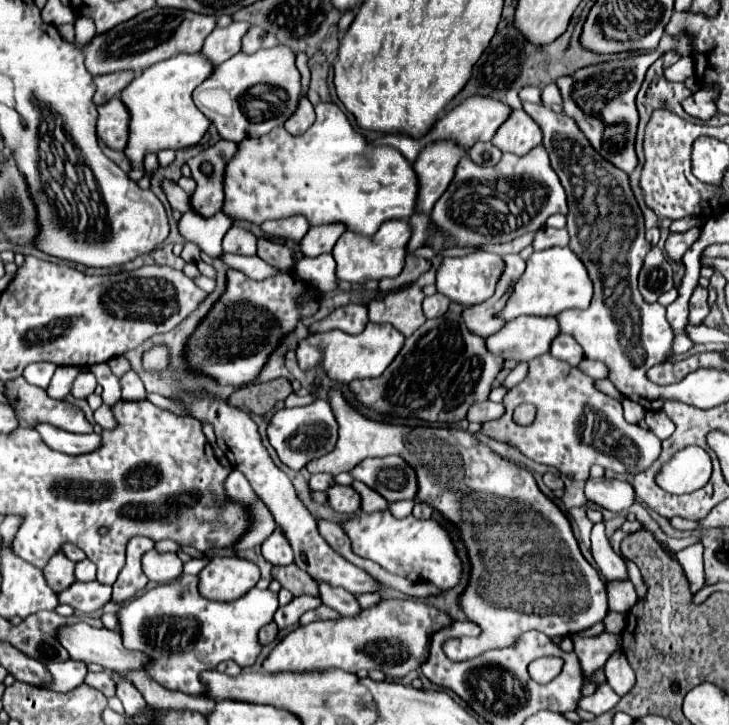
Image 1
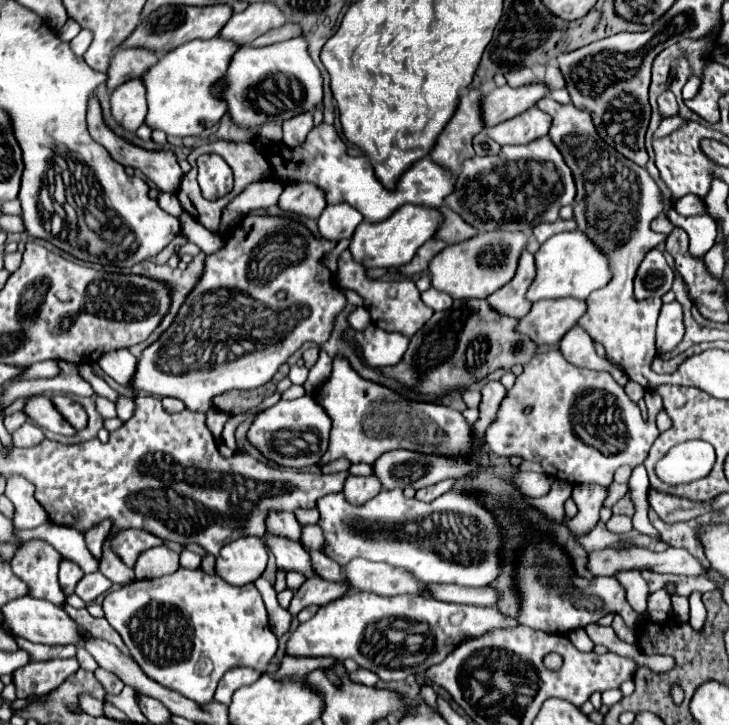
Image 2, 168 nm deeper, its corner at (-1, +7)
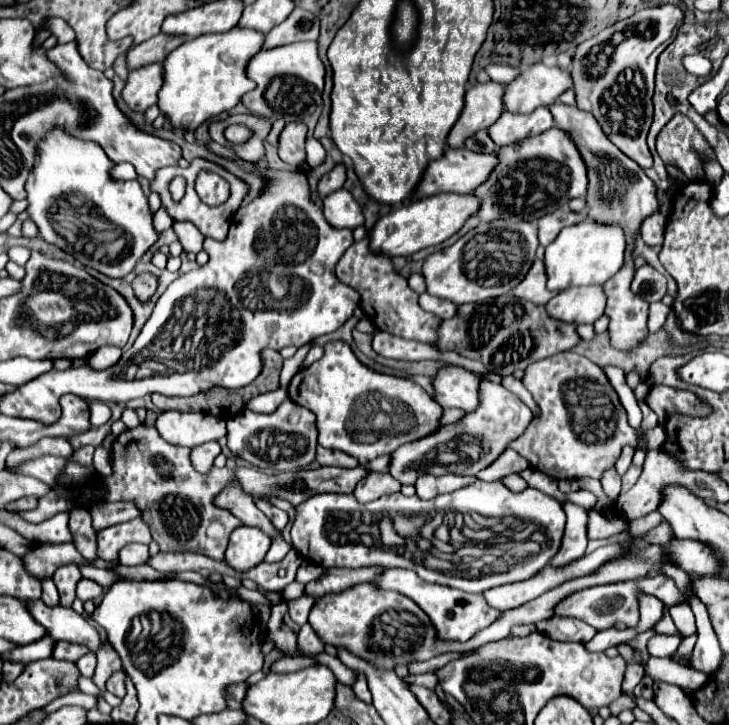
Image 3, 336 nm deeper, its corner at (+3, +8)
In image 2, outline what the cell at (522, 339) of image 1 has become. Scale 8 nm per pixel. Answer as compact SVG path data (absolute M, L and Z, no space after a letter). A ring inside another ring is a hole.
M576 298L540 300L534 302L530 312L518 320L516 332L524 332L538 346L558 344L560 338L578 322L584 314L586 302Z

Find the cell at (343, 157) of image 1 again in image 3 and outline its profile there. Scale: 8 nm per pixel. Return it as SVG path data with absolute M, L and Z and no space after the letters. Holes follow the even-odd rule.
M448 147L448 151L432 161L428 165L428 169L424 171L422 175L422 181L418 183L416 187L416 197L414 199L420 199L420 197L428 197L428 195L436 195L436 193L448 193L448 191L454 191L454 193L472 193L476 187L480 187L480 183L484 183L488 179L488 175L492 173L492 167L496 167L498 159L496 155L486 155L486 153L474 153L466 147L460 147L460 149L452 149Z

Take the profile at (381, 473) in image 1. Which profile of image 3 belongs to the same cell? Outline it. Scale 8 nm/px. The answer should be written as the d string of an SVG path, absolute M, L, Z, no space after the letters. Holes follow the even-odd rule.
M482 381L478 409L474 413L464 415L460 421L452 425L438 427L436 431L432 431L432 435L426 435L424 439L398 447L392 453L390 475L398 479L402 485L416 483L422 471L440 475L476 475L478 471L492 465L508 447L508 443L512 443L512 439L518 439L526 431L530 421L532 411L514 393L510 393L502 385Z

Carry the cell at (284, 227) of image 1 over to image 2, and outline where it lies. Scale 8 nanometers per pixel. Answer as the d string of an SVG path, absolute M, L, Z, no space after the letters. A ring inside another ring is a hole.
M288 184L278 200L280 210L316 220L326 208L324 192L314 184Z

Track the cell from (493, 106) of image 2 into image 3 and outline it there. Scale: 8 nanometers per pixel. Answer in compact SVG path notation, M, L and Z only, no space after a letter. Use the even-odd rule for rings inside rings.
M534 63L506 87L504 105L512 113L532 113L536 107L550 107L568 89L572 89L570 71Z

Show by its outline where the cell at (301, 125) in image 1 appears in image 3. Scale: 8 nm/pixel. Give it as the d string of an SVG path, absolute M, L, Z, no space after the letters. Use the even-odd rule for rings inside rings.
M288 123L280 135L278 143L278 155L284 163L292 167L300 167L306 161L306 125L300 123Z

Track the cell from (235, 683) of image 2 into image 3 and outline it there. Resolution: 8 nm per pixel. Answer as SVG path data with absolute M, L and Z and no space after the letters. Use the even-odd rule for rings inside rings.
M238 683L238 685L228 687L228 691L226 691L228 707L230 707L230 709L242 709L240 703L244 701L244 695L246 695L246 683Z

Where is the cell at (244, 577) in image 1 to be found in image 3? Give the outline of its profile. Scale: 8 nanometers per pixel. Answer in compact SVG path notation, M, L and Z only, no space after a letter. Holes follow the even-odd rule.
M240 525L232 531L230 543L226 549L226 561L238 571L248 571L264 561L264 555L270 549L270 539L258 527Z

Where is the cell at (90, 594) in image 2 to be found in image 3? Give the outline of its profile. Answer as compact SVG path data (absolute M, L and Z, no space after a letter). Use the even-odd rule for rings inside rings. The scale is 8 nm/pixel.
M82 579L80 583L78 583L78 599L82 599L82 601L86 601L86 599L96 599L96 597L100 597L102 595L102 585L98 585L96 581L90 581L90 579Z

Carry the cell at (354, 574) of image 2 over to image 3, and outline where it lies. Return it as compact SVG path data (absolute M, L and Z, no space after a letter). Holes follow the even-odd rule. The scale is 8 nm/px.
M386 569L384 575L380 575L374 583L378 583L384 589L398 591L410 597L412 601L416 601L422 607L422 611L430 617L432 625L436 627L438 639L444 639L444 641L468 641L484 627L490 627L502 615L498 609L486 603L484 595L472 595L460 589L426 583L416 575L416 571L410 571L410 569Z

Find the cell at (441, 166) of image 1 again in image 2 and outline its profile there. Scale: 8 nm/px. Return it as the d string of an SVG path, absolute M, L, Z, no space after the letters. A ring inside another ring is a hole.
M462 90L454 116L448 120L434 144L434 150L428 154L430 160L436 160L452 174L460 170L464 160L474 156L472 138L484 128L480 120L480 98L480 90Z

